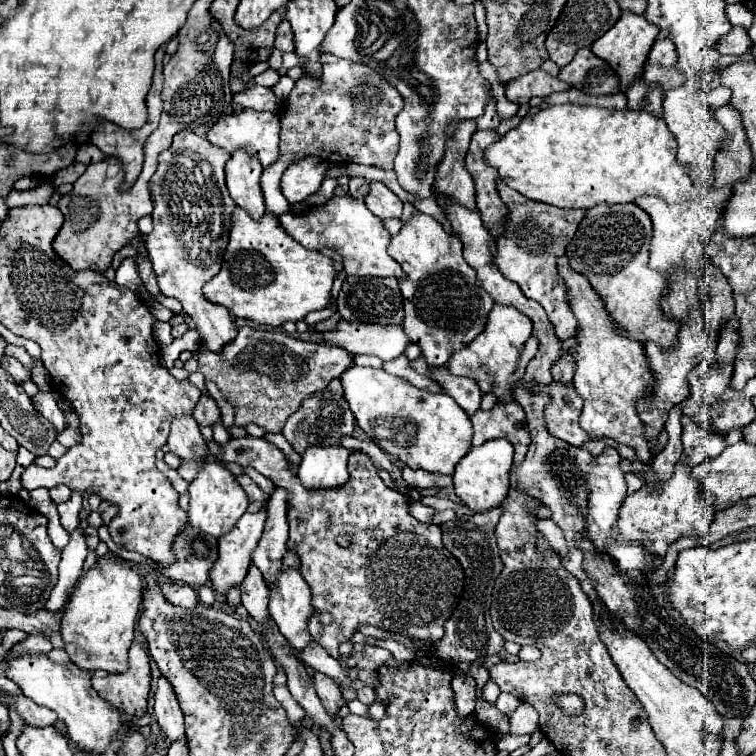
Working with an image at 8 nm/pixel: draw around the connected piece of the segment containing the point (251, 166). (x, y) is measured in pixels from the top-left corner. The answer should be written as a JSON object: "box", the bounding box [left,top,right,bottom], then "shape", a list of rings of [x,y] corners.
{"box":[225,151,265,219],"shape":[[[235,151],[235,155],[231,155],[229,163],[225,165],[231,199],[253,219],[261,219],[265,213],[265,201],[259,187],[261,171],[263,167],[259,159],[251,159],[245,151]]]}

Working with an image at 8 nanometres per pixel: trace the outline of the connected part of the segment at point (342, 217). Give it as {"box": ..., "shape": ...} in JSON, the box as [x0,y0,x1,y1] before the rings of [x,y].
{"box":[281,195,403,279],"shape":[[[351,195],[345,197],[333,197],[323,207],[311,207],[305,213],[293,213],[281,215],[283,229],[305,249],[317,249],[323,251],[325,247],[337,251],[343,259],[343,269],[347,277],[397,277],[401,279],[403,269],[401,265],[389,257],[387,243],[391,239],[389,231],[385,229],[383,221],[367,209],[363,199],[355,199]]]}

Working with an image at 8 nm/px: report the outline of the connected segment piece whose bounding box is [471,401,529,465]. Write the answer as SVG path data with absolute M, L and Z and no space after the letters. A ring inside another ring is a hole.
M495 403L491 411L479 409L473 417L473 445L483 445L489 439L503 437L515 447L515 465L523 463L529 447L529 431L523 407L513 403Z

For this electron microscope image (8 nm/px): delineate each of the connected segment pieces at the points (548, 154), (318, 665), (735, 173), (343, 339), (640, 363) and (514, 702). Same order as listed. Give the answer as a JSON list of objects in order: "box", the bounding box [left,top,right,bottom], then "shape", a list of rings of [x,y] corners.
[{"box":[485,105,693,209],"shape":[[[549,105],[533,117],[525,117],[515,129],[487,147],[485,163],[497,169],[503,183],[519,191],[523,197],[543,201],[565,209],[591,209],[607,203],[631,203],[641,195],[655,195],[669,203],[685,203],[691,199],[693,183],[685,165],[675,159],[675,139],[667,131],[663,119],[647,111],[603,109],[587,105]]]},{"box":[295,641,357,701],"shape":[[[313,641],[311,647],[303,649],[303,653],[299,653],[299,651],[295,651],[295,653],[311,669],[317,669],[317,671],[333,677],[341,685],[341,691],[343,691],[343,699],[345,701],[351,701],[351,699],[357,697],[357,691],[351,689],[351,679],[347,677],[347,673],[339,665],[339,661],[337,659],[331,659],[331,655],[327,655],[327,651],[323,651],[323,647],[319,643]]]},{"box":[715,103,753,187],"shape":[[[731,103],[721,105],[715,111],[715,117],[719,119],[719,123],[723,125],[727,133],[727,141],[723,143],[723,151],[719,153],[717,163],[715,163],[715,175],[717,175],[715,183],[717,187],[735,185],[739,179],[749,175],[749,169],[753,163],[751,149],[749,149],[745,129],[739,119],[739,111],[735,111]]]},{"box":[319,321,409,361],"shape":[[[339,321],[333,331],[319,333],[321,343],[343,347],[355,355],[377,355],[383,361],[399,357],[409,339],[401,325],[377,325],[377,323],[347,323]]]},{"box":[557,257,653,461],"shape":[[[567,257],[559,259],[557,271],[563,281],[567,281],[567,299],[575,319],[579,319],[579,331],[575,335],[577,345],[571,347],[575,359],[573,387],[583,397],[581,427],[591,437],[611,437],[617,443],[625,443],[635,449],[639,461],[651,461],[651,447],[643,437],[643,423],[635,411],[639,397],[651,391],[653,375],[645,361],[645,351],[639,341],[633,341],[611,323],[601,297],[593,291],[589,281],[573,271],[567,263]]]},{"box":[497,693,521,713],"shape":[[[501,693],[499,697],[497,697],[497,709],[501,711],[501,713],[511,713],[511,711],[515,711],[515,707],[519,705],[521,701],[515,697],[515,695],[511,695],[511,693]]]}]

